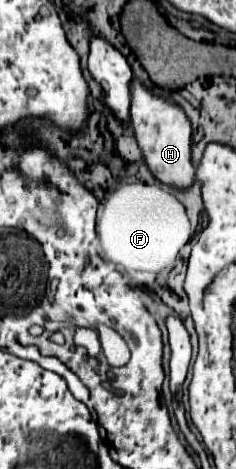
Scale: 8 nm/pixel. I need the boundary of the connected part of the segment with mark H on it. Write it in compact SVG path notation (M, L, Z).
M133 80L131 86L133 102L131 102L131 126L135 130L137 144L145 158L147 168L151 174L175 188L175 190L189 190L195 182L195 166L191 162L191 124L185 112L171 102L171 98L153 96L139 80Z

